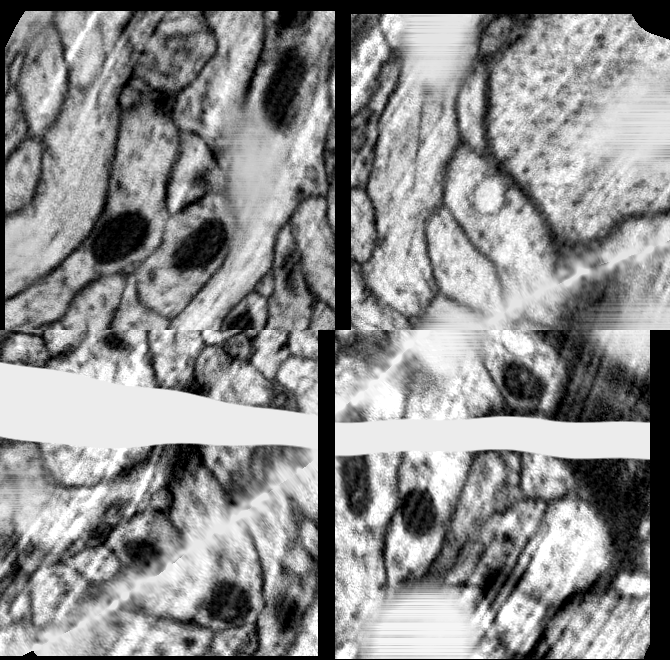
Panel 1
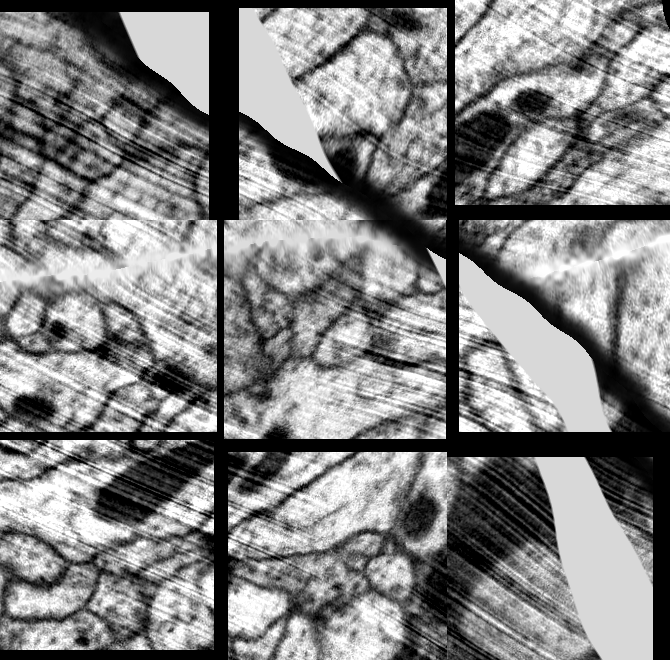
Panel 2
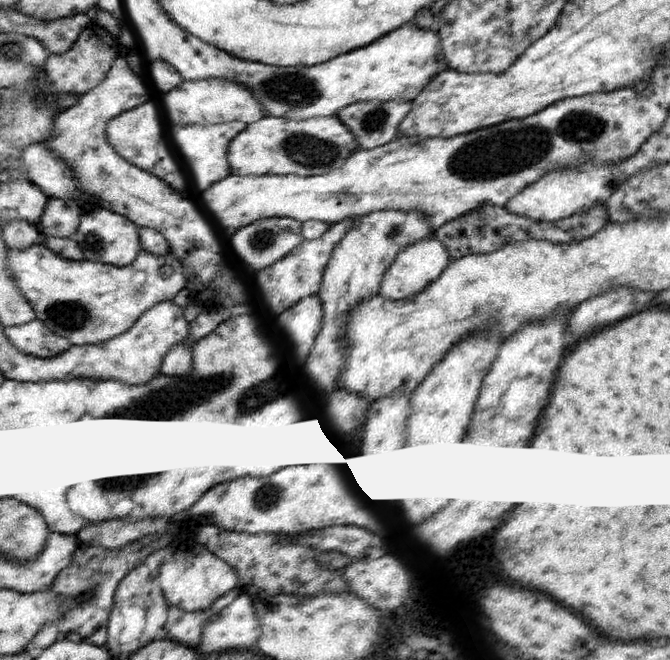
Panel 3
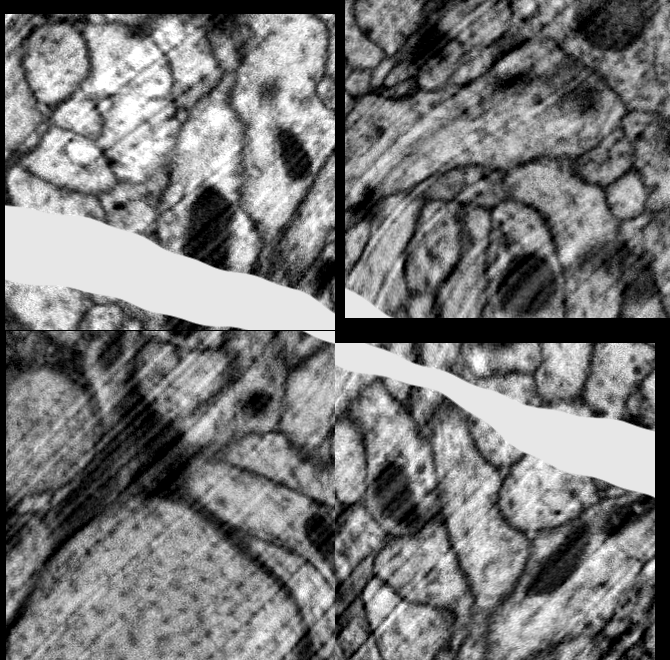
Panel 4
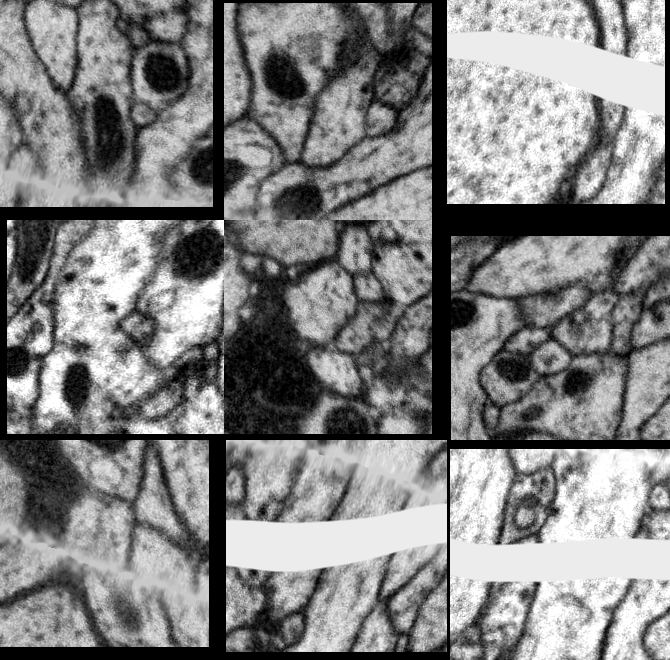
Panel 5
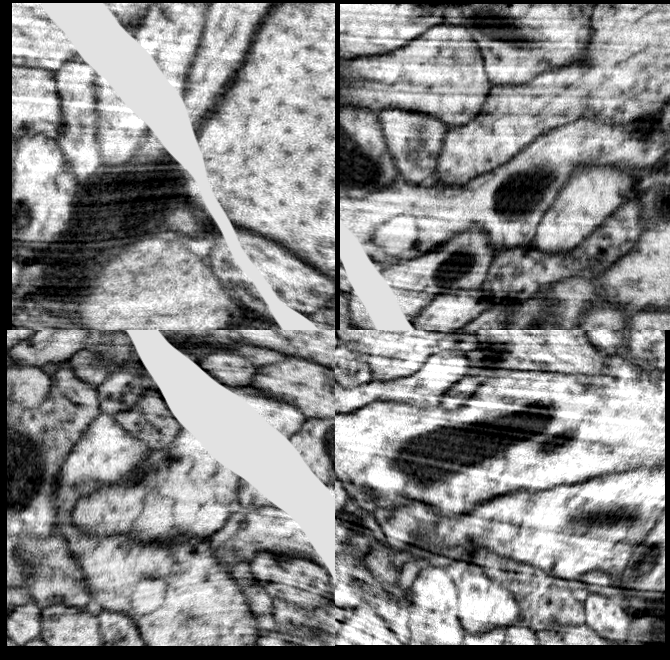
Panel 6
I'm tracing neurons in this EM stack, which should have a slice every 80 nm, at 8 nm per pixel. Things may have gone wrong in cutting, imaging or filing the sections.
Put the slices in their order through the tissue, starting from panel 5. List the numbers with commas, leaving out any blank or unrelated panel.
5, 1, 3, 2, 6, 4

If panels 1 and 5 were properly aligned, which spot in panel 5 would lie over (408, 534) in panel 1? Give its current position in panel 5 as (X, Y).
(24, 345)

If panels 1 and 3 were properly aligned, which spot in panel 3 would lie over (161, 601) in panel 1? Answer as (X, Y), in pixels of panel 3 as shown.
(38, 273)

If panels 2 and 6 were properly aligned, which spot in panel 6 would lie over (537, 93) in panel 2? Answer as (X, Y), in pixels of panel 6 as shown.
(606, 143)

